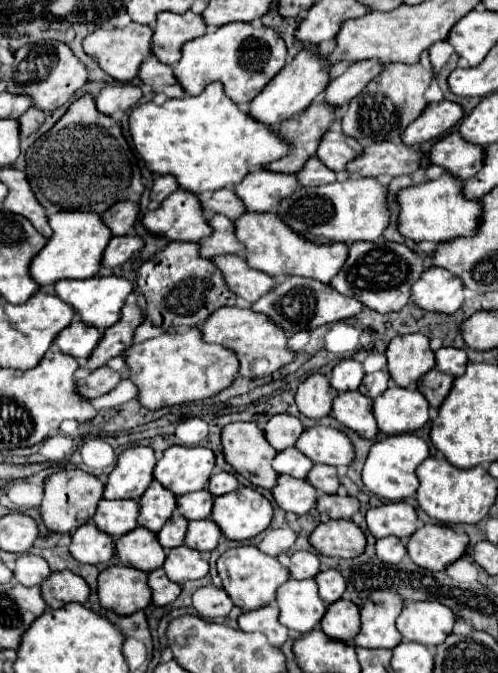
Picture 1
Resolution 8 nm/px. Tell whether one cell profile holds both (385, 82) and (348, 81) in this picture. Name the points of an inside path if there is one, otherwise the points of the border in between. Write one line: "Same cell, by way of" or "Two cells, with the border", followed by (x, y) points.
Two cells, with the border (348, 104), (365, 89), (369, 82), (372, 82), (372, 79), (377, 78), (381, 74), (386, 68), (386, 64)

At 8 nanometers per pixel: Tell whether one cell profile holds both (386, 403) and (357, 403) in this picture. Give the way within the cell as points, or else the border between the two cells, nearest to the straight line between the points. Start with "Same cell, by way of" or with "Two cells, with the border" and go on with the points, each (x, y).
Two cells, with the border (373, 399), (372, 411), (378, 426), (379, 434)

